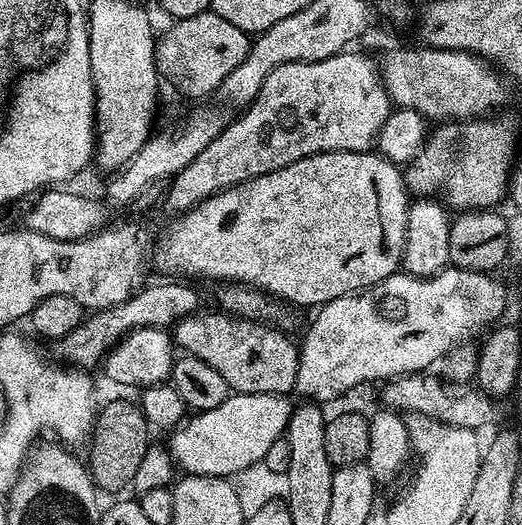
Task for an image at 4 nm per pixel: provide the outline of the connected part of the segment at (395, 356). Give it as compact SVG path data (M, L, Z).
M450 264L434 278L416 278L398 272L370 286L368 290L326 302L314 313L317 315L306 328L305 339L299 342L296 397L313 404L326 404L343 397L348 390L364 382L381 384L401 378L404 374L419 374L433 368L444 354L451 353L464 338L477 333L480 335L486 328L492 327L498 321L496 318L504 312L505 286L493 277L497 276L484 270L461 270Z

